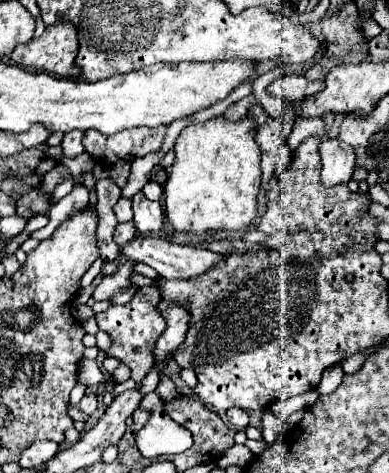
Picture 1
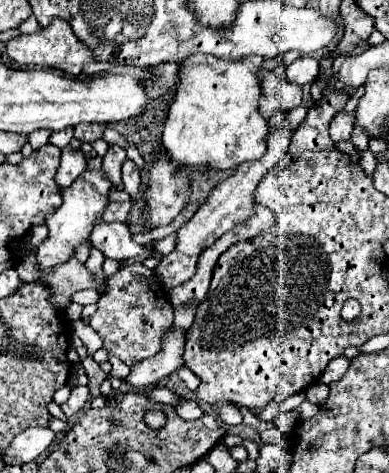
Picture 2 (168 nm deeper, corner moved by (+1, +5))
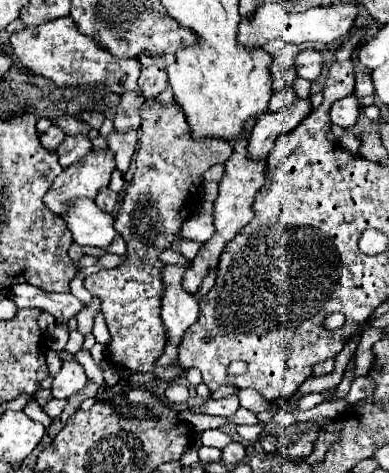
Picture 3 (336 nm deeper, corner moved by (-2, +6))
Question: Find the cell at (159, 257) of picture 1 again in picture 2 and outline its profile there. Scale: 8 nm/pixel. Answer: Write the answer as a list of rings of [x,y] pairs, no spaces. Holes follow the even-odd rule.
[[[98,221],[98,225],[94,225],[94,233],[90,233],[90,243],[94,243],[94,247],[100,249],[108,259],[116,259],[120,263],[146,253],[150,253],[150,257],[162,257],[156,249],[136,243],[126,223]]]

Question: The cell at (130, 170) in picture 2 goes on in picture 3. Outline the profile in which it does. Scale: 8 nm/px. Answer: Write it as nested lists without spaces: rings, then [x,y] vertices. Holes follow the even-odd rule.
[[[111,130],[107,136],[107,146],[115,152],[115,162],[117,168],[121,168],[121,172],[125,172],[129,168],[129,160],[135,154],[135,146],[137,146],[137,130],[125,130],[125,132],[117,132]]]

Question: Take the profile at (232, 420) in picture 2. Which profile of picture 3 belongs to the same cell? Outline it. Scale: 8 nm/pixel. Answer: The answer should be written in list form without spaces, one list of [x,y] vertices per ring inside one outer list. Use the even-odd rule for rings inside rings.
[[[233,394],[233,396],[225,396],[221,400],[207,400],[201,406],[193,406],[191,410],[203,412],[203,414],[211,414],[211,416],[225,416],[225,418],[229,418],[229,416],[233,416],[237,412],[237,408],[239,408],[239,400]]]

